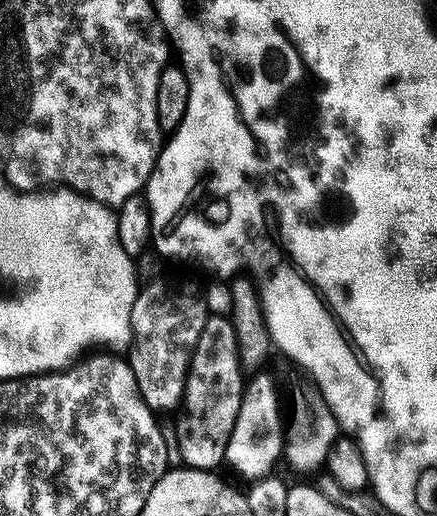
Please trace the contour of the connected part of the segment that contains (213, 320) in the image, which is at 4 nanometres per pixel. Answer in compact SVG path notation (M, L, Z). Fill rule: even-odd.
M208 315L205 330L191 353L191 373L183 404L187 413L179 424L179 452L189 468L218 469L226 458L226 446L237 423L245 387L245 369L239 359L235 325L227 316Z

